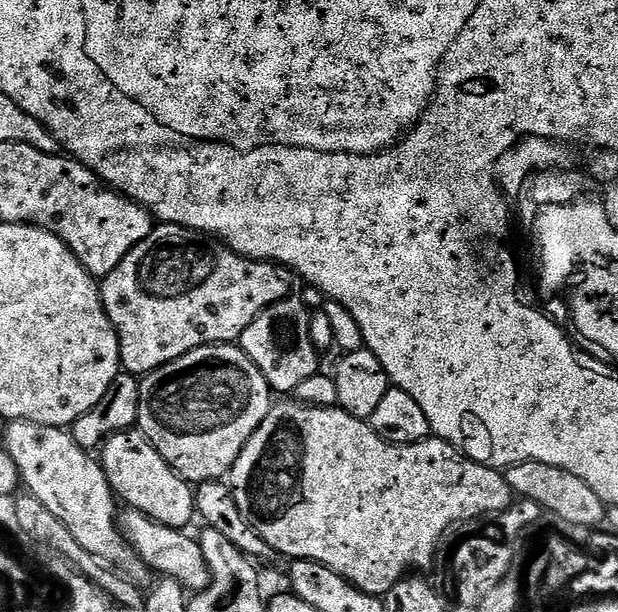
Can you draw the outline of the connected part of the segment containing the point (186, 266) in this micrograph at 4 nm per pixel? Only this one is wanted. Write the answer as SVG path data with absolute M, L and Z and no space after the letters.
M157 223L153 227L152 233L142 242L138 242L138 246L134 246L130 250L130 254L126 254L126 258L122 258L122 262L118 262L114 271L103 277L100 284L100 297L104 303L104 309L118 334L121 369L129 376L143 378L149 372L182 358L182 354L190 354L190 350L195 348L201 348L207 344L236 344L246 330L246 326L250 326L250 322L254 322L254 318L258 318L258 314L262 314L262 310L266 310L272 304L277 304L279 300L283 300L289 295L287 275L289 276L289 273L281 265L267 260L251 260L240 256L234 250L230 250L227 244L223 244L213 237L205 236L202 232L196 232L192 228L183 228L177 224Z

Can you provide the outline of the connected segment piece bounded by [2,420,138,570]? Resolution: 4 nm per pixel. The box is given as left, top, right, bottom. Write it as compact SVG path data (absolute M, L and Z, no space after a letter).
M13 420L7 427L2 442L30 495L38 498L38 502L74 534L78 546L86 546L90 554L117 569L137 567L136 554L120 532L118 501L99 459L78 446L71 431L63 428L25 420Z

